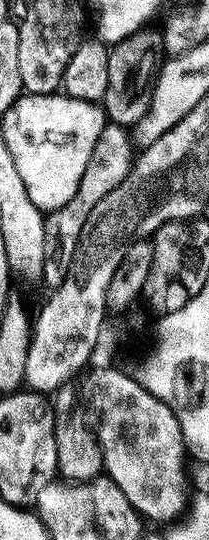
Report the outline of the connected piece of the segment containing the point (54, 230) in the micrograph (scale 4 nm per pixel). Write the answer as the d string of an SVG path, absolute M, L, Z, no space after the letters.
M106 122L99 133L99 141L95 141L95 149L91 149L91 158L87 161L87 169L83 169L83 177L79 180L79 189L75 189L75 197L67 201L59 209L45 215L45 232L43 233L43 280L46 288L61 287L69 272L71 261L75 257L75 249L79 245L79 237L83 233L83 225L87 225L87 217L91 217L91 209L111 193L127 177L133 167L135 149L126 128L118 123Z

